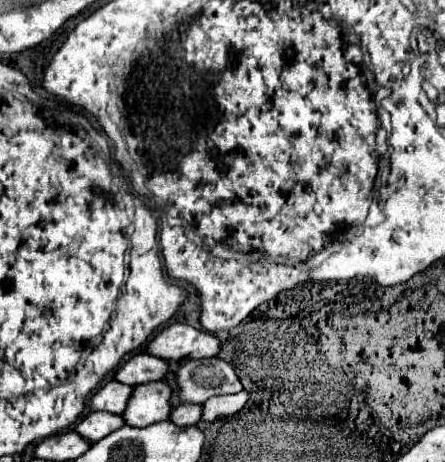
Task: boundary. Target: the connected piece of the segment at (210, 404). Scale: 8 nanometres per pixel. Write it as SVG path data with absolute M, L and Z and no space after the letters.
M242 390L238 394L228 394L228 396L214 396L212 400L204 402L202 420L216 422L226 416L234 416L234 412L240 412L248 400L250 400L250 392L246 392L246 390Z

